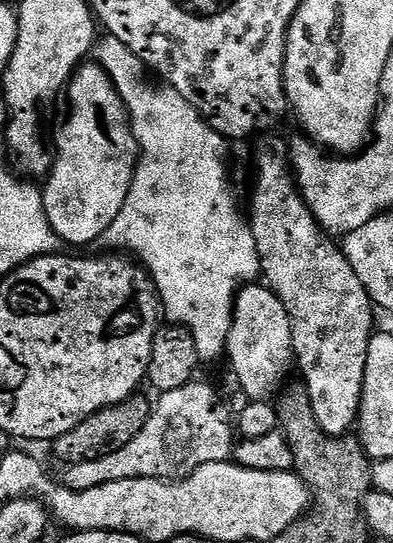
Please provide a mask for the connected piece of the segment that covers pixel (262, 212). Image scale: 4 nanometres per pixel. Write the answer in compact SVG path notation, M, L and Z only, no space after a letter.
M275 133L264 134L255 147L255 196L251 199L251 215L249 211L251 232L257 241L259 270L266 286L279 295L292 320L294 358L297 367L299 365L303 370L302 382L309 393L317 425L321 425L327 435L343 437L359 421L366 353L369 352L370 339L377 327L377 311L361 281L356 264L345 257L342 246L324 230L306 203L296 182L288 140L278 139L271 134Z

